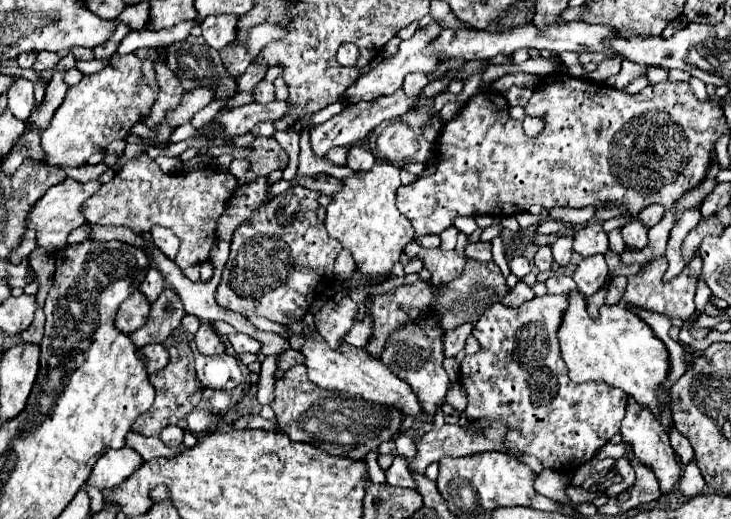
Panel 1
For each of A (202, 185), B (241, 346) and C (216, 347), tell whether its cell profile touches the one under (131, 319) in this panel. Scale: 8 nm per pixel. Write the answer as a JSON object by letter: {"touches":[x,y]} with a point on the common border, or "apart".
{"A":"apart","B":"apart","C":"apart"}

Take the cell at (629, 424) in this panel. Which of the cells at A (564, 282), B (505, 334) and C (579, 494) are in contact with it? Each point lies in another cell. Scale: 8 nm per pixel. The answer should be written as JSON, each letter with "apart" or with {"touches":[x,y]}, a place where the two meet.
{"A":"apart","B":{"touches":[624,415]},"C":"apart"}

